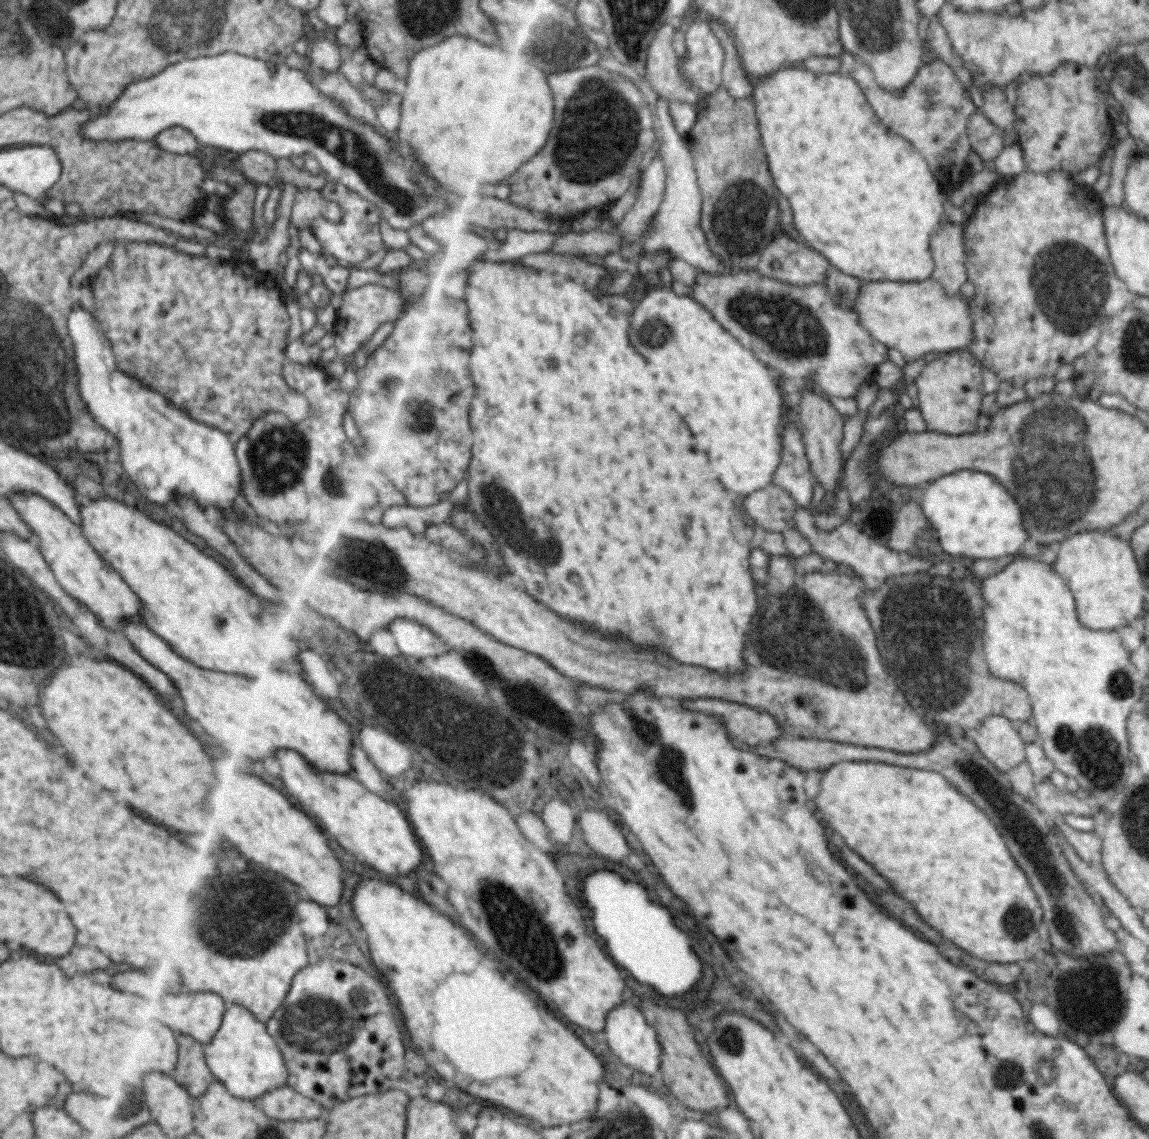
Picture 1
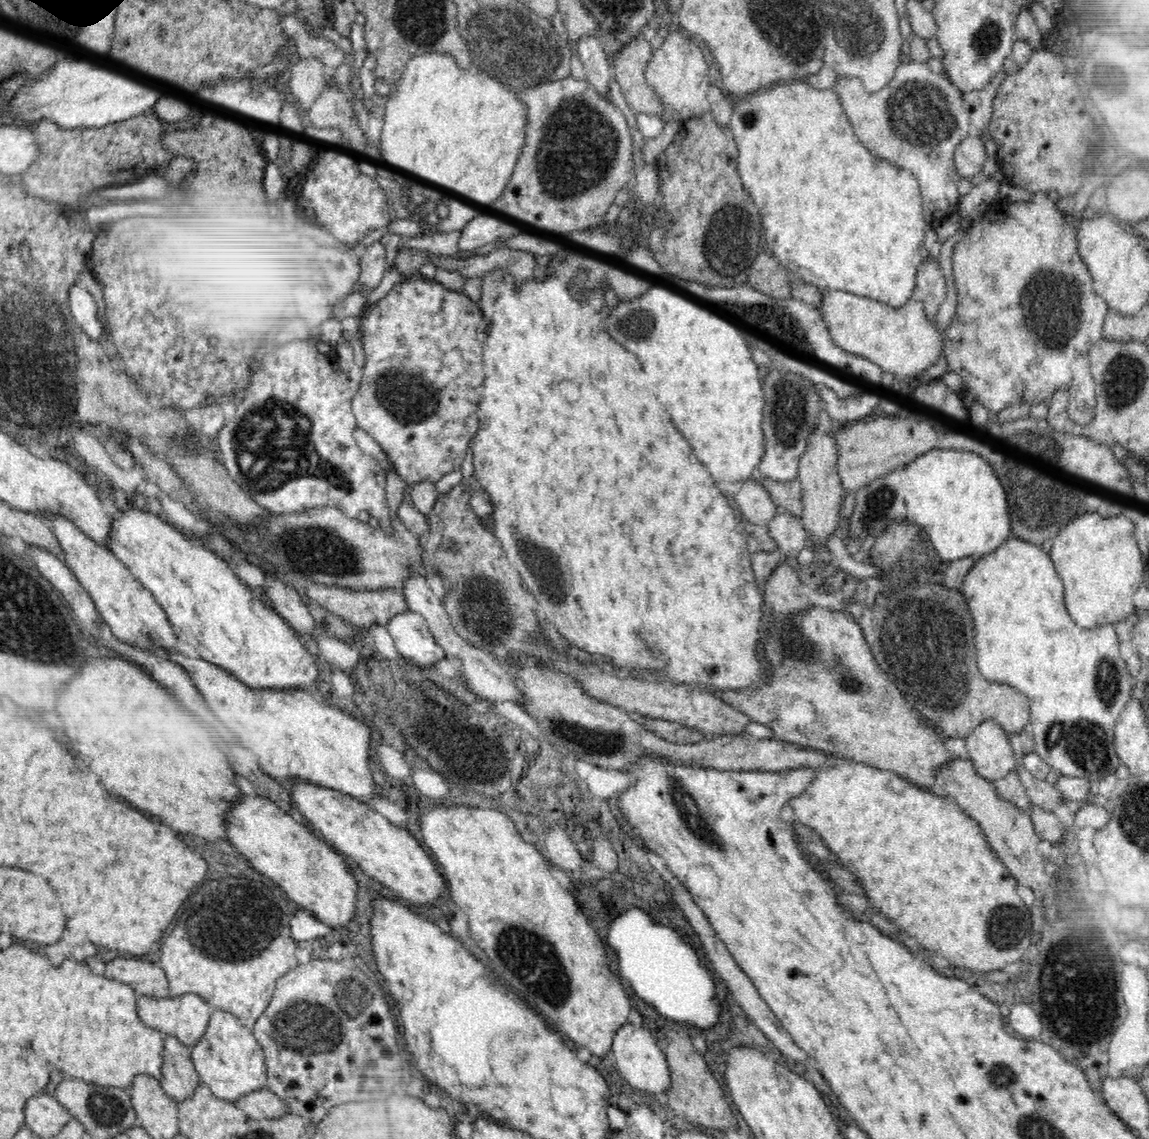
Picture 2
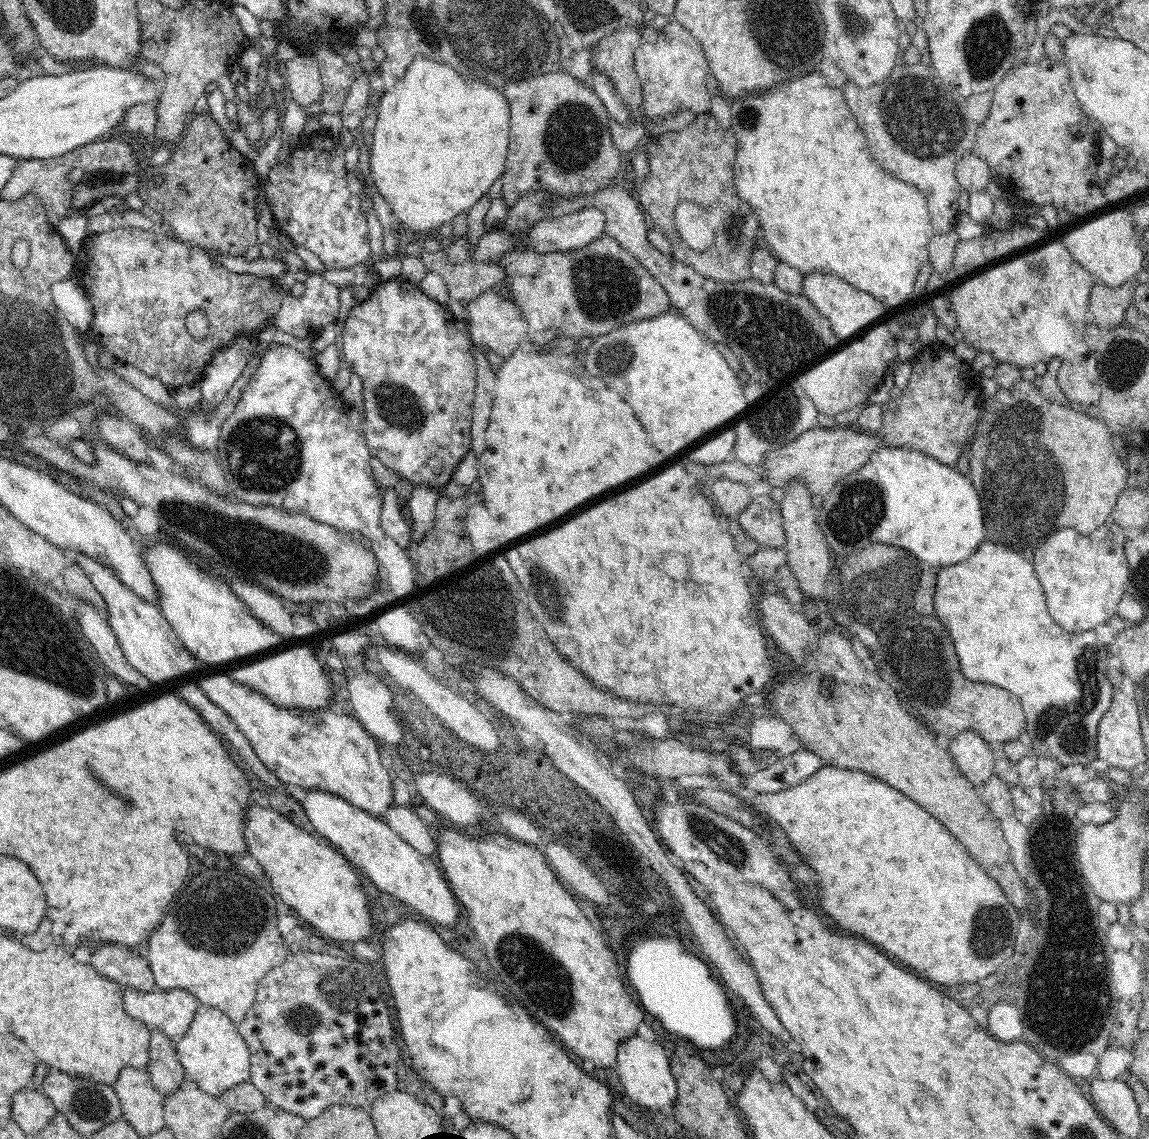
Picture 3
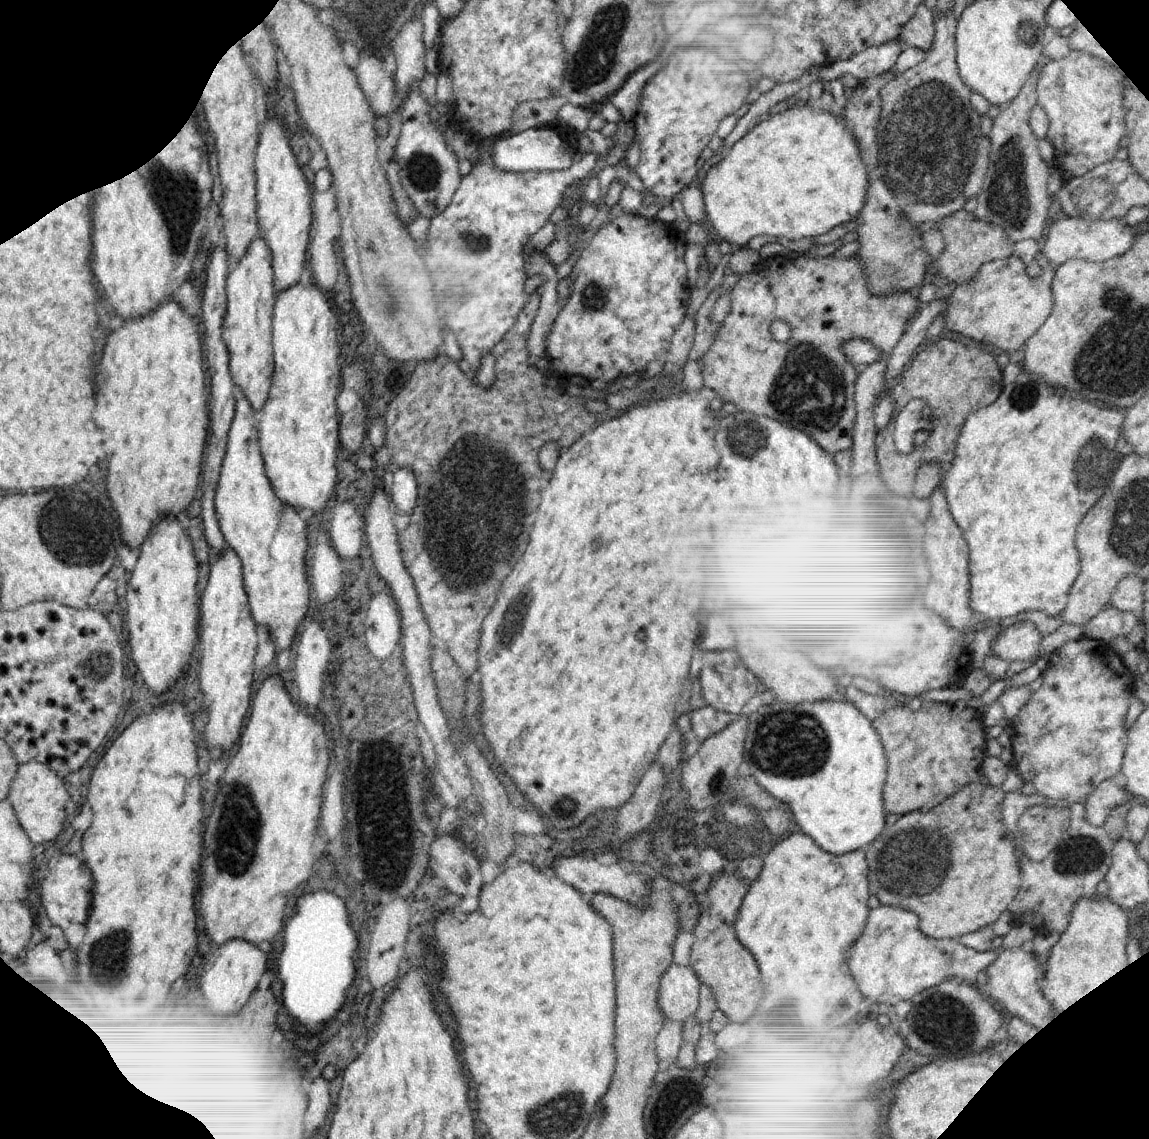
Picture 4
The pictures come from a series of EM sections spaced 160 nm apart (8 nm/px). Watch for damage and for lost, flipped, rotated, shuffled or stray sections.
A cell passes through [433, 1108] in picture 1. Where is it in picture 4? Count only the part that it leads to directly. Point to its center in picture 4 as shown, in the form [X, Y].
[37, 797]

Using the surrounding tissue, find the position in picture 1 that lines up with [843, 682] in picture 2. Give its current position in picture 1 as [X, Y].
[843, 681]

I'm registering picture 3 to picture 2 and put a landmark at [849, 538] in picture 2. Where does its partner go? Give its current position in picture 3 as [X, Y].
[839, 540]

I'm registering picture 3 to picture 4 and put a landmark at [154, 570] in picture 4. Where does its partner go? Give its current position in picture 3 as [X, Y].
[296, 880]

